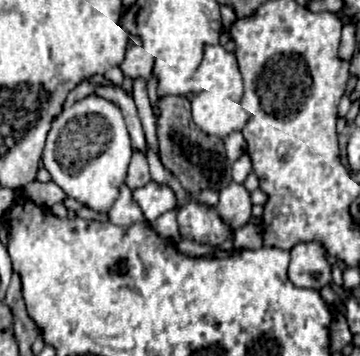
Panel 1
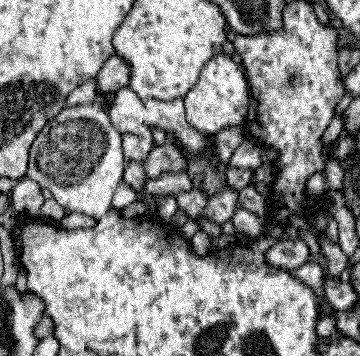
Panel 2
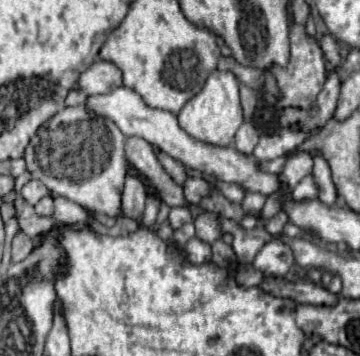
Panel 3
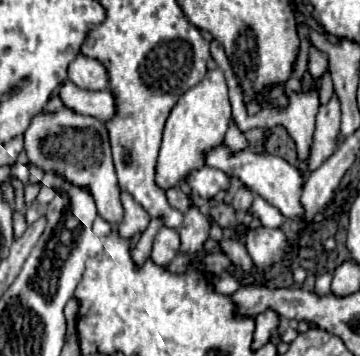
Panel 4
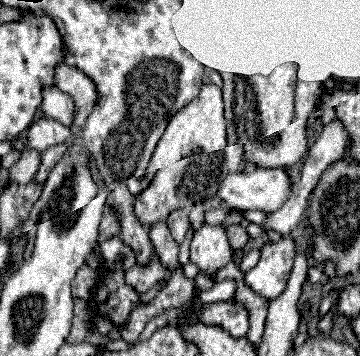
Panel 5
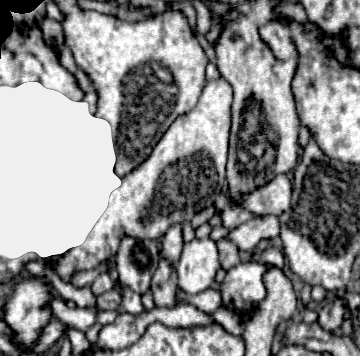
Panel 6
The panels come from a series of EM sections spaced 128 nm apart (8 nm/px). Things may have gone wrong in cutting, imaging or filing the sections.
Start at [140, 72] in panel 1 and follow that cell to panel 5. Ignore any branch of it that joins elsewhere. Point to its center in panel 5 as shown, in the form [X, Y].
[70, 80]

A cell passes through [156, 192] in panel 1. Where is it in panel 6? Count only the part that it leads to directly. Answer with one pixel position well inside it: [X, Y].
[275, 199]

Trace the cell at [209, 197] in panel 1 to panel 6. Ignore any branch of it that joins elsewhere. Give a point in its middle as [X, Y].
[133, 302]

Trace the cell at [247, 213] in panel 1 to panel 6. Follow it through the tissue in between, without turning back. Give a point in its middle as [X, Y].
[199, 265]

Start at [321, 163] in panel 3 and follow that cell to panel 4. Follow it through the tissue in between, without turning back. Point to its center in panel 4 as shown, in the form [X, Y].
[299, 117]

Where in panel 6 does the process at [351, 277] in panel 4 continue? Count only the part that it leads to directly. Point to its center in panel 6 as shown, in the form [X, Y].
[331, 316]

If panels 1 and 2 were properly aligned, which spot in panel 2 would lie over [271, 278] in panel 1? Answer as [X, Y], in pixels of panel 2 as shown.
[266, 265]

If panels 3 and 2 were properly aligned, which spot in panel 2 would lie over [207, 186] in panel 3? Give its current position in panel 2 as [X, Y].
[209, 179]

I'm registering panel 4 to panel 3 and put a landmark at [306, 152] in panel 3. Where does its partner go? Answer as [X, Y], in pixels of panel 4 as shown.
[300, 143]

